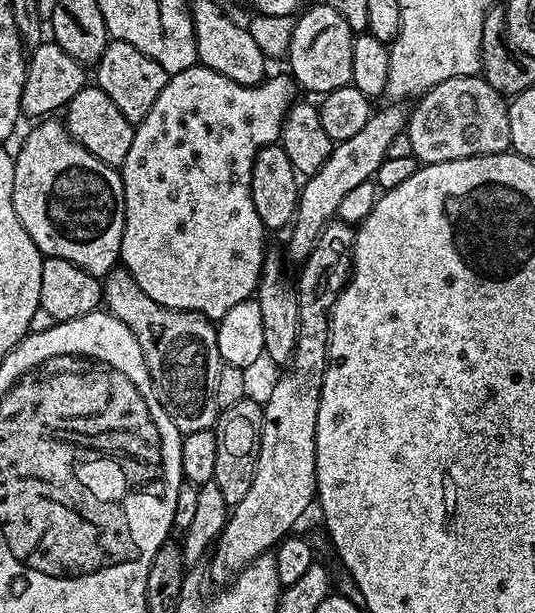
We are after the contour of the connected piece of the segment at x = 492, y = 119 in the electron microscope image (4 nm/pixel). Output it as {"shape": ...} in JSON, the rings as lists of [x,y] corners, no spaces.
{"shape":[[[470,74],[464,78],[450,78],[426,91],[410,111],[406,134],[409,136],[411,153],[420,163],[465,160],[473,156],[505,154],[512,149],[509,132],[508,99],[498,94],[481,76]]]}

